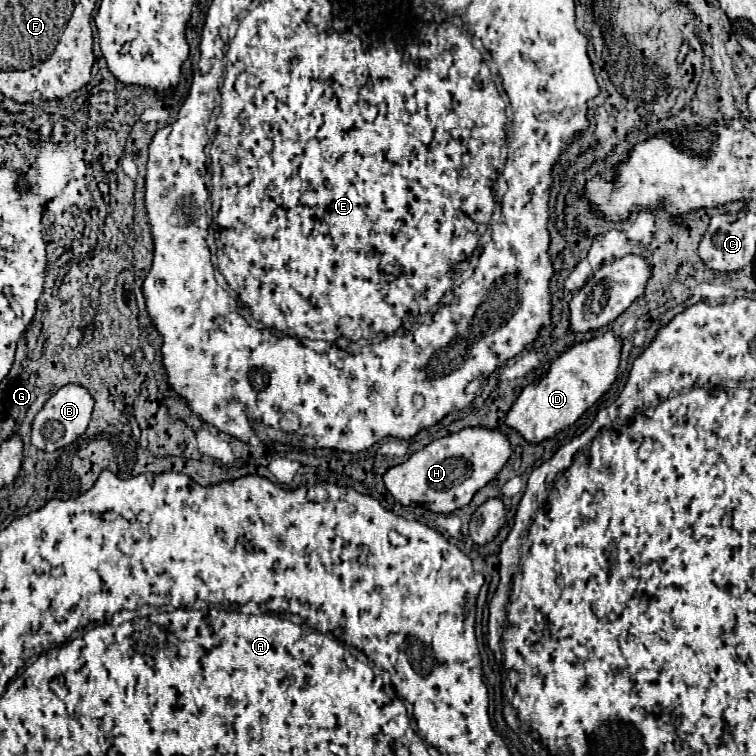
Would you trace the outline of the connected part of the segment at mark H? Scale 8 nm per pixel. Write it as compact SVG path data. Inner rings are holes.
M462 428L460 432L432 440L428 446L414 452L406 462L388 468L382 480L386 490L402 506L434 504L426 508L438 514L448 514L464 508L480 488L494 480L510 454L510 442L502 432L488 428Z

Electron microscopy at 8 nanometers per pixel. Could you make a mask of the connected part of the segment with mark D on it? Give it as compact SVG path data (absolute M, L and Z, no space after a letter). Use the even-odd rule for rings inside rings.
M606 332L600 338L574 344L552 362L548 374L542 380L522 388L506 416L506 426L516 430L530 444L554 438L558 432L572 426L602 394L608 392L616 380L618 362L620 338L616 338L614 332Z

